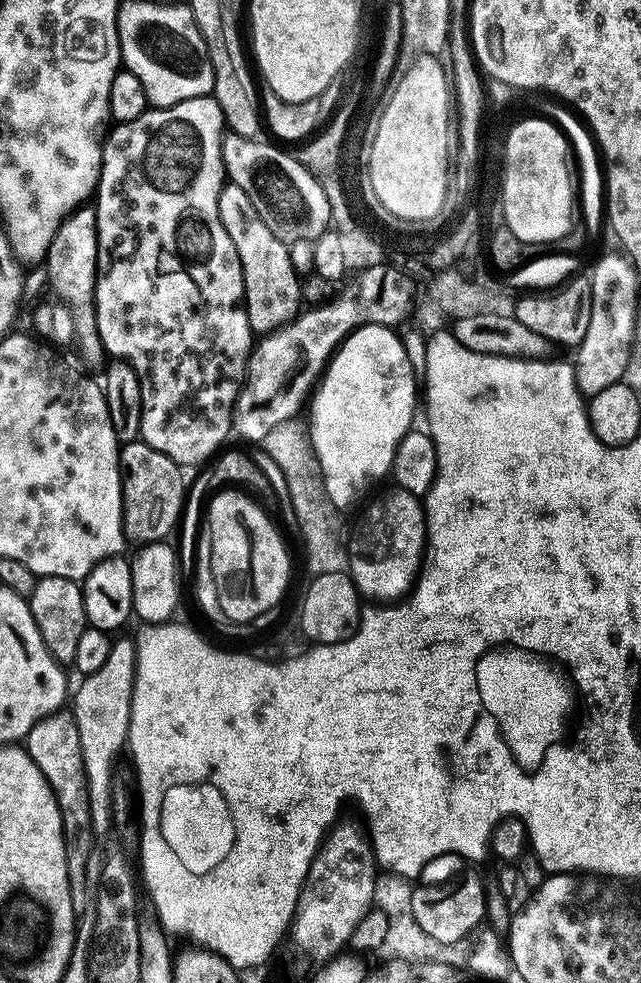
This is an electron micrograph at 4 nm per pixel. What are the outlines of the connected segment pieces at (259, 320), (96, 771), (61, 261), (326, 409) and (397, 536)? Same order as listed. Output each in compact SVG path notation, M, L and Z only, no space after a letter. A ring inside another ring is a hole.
M228 182L220 191L220 210L222 226L226 226L226 234L230 234L230 242L234 242L234 250L238 250L238 258L244 275L244 309L253 333L267 334L278 331L292 323L301 311L300 284L301 277L296 275L292 264L292 253L289 245L283 244L258 218L253 208L247 205L246 190L242 186ZM228 204L241 204L241 208L228 208Z
M119 638L113 639L112 641L112 649L110 650L110 655L106 657L106 662L98 669L94 670L94 674L90 674L89 676L83 677L79 682L80 685L75 685L74 695L71 697L72 705L70 705L70 711L72 713L72 717L76 720L76 725L78 726L79 738L82 742L82 754L83 754L83 762L84 769L86 770L86 780L88 782L88 801L90 802L90 810L91 810L91 818L92 818L92 830L93 833L100 834L100 832L104 832L107 828L110 828L112 824L112 774L114 771L114 767L116 762L114 762L116 758L116 754L122 747L125 745L126 739L128 737L128 723L130 722L130 714L132 713L132 691L134 690L134 678L136 677L136 645L133 643L131 639L128 640L119 640Z
M81 206L60 224L60 229L48 247L48 284L52 292L68 307L72 315L72 324L76 327L76 340L80 343L80 352L88 364L96 363L102 349L100 335L96 329L96 255L98 238L96 237L96 209Z
M361 323L356 327L360 328L354 329L353 332L351 329L344 339L339 341L310 400L313 445L323 466L328 497L337 506L350 503L355 496L362 495L371 484L378 483L383 476L387 477L391 473L402 438L407 432L413 431L412 415L416 412L418 383L401 337L391 327L383 324Z
M402 487L393 489L367 506L348 536L349 575L361 597L376 604L401 601L415 585L426 556L427 520L423 503Z

